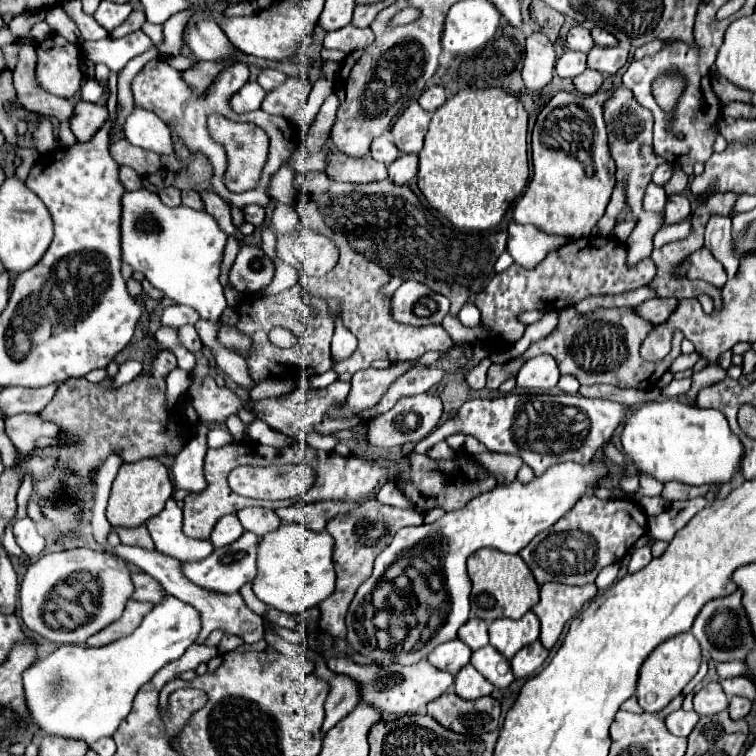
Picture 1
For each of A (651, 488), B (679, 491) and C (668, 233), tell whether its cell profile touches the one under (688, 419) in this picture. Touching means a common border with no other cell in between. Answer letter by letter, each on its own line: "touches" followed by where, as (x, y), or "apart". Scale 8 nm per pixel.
A: touches (652, 477)
B: touches (688, 484)
C: apart

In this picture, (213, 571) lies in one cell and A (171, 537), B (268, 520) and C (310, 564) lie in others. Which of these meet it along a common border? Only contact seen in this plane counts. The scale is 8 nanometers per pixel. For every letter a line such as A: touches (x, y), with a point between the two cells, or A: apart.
A: touches (198, 560)
B: touches (252, 533)
C: touches (256, 560)

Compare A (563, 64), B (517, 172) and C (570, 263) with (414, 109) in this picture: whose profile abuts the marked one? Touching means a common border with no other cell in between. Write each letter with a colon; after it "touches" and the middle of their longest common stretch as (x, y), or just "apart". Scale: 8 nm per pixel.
A: apart
B: touches (429, 123)
C: apart

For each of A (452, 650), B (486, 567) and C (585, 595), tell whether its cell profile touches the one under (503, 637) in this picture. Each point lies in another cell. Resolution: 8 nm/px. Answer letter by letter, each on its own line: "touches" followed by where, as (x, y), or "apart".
A: apart
B: touches (509, 618)
C: touches (539, 622)

